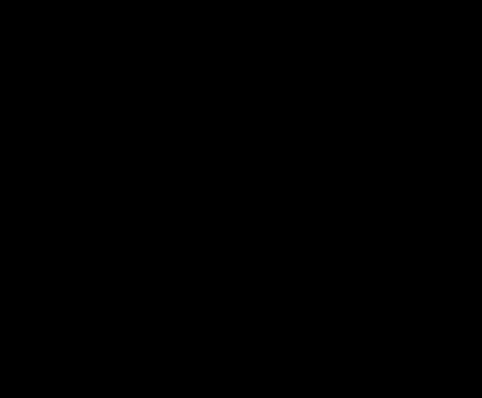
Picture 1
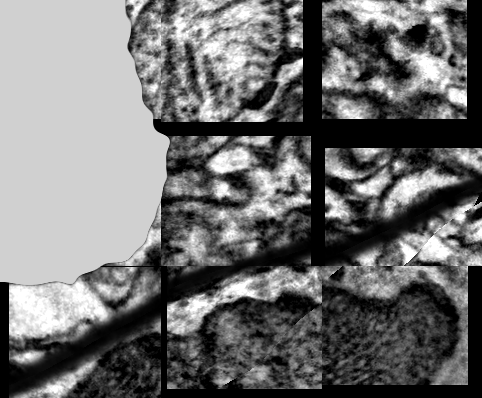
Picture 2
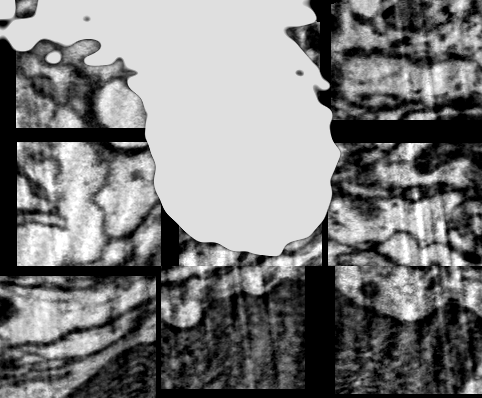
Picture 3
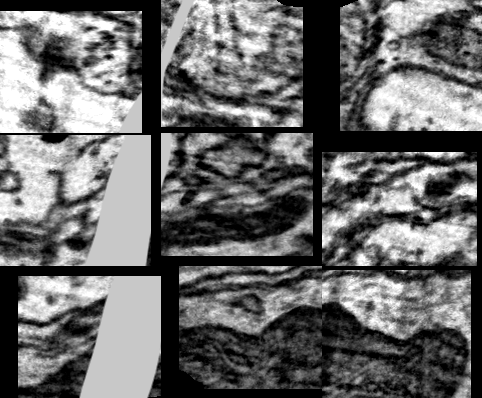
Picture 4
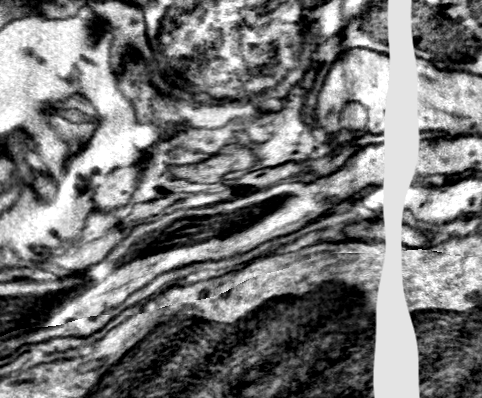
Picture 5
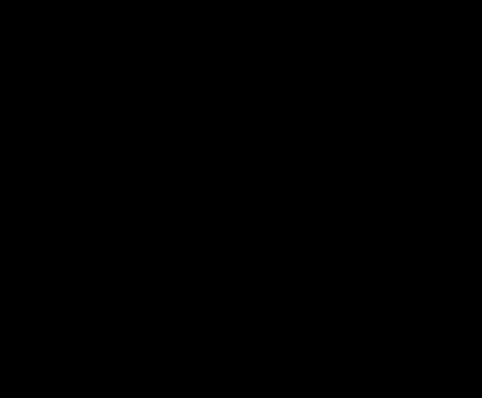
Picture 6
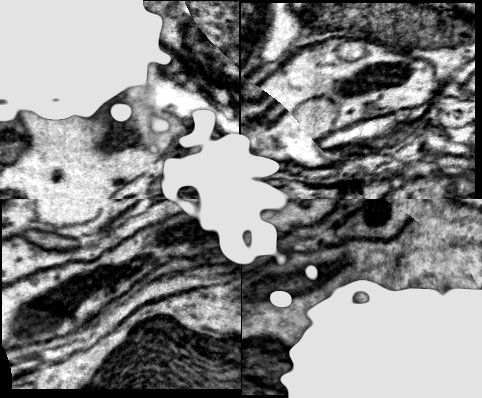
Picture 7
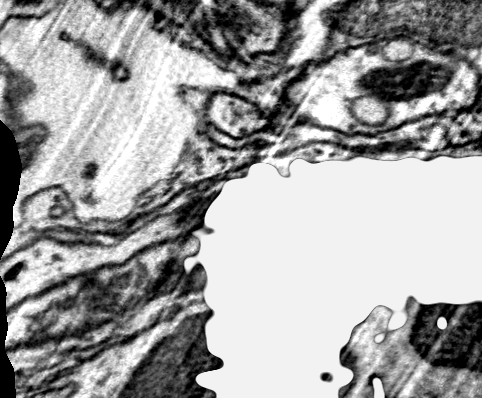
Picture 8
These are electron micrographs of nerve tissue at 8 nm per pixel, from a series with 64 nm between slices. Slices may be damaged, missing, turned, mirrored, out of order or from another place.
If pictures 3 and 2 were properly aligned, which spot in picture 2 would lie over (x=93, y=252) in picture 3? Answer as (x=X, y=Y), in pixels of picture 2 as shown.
(x=86, y=304)

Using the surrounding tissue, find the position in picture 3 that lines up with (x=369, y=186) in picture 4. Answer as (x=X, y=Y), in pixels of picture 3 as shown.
(x=344, y=162)

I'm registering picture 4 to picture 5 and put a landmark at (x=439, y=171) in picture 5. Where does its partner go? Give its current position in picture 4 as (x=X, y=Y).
(x=424, y=201)

